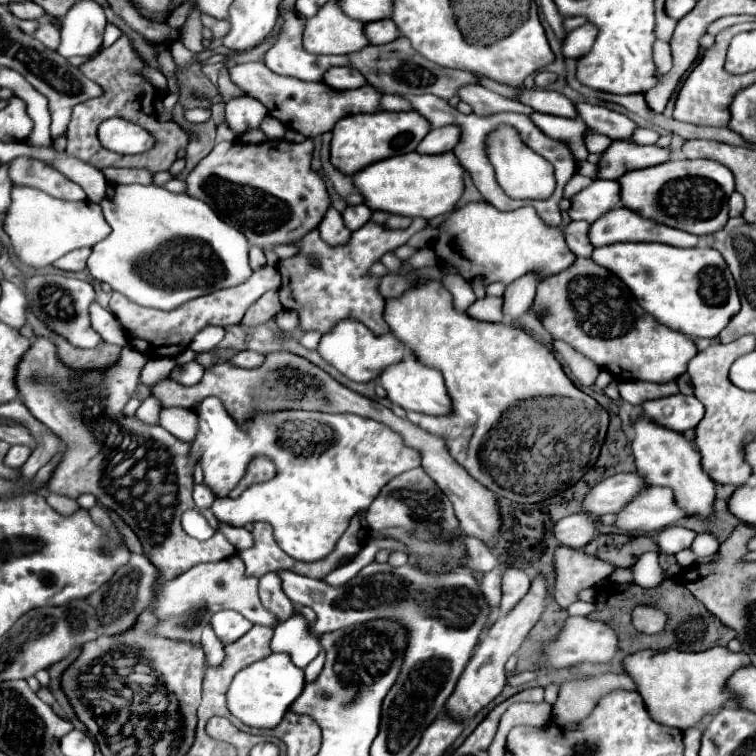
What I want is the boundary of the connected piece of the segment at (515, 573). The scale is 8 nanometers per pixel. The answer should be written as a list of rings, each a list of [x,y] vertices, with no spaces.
[[[511,567],[503,575],[503,599],[501,599],[501,611],[511,611],[519,597],[523,597],[529,591],[531,577],[525,569],[521,567]]]

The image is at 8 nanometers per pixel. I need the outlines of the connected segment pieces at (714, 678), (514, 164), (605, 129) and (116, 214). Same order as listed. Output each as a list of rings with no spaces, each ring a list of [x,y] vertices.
[[[713,647],[701,653],[683,653],[677,649],[637,651],[625,659],[625,669],[635,681],[651,717],[667,727],[687,731],[705,715],[737,701],[735,693],[725,691],[727,679],[741,667],[751,665],[747,653],[733,653],[727,647]]]
[[[501,127],[499,131],[491,133],[489,161],[495,167],[495,177],[499,185],[511,199],[547,199],[551,197],[555,189],[553,165],[543,161],[543,157],[539,157],[537,153],[531,153],[531,149],[523,145],[517,131],[511,131],[509,127]]]
[[[577,103],[575,105],[579,119],[597,133],[603,133],[611,139],[629,139],[633,129],[637,127],[627,115],[611,111],[607,107],[591,105],[591,103]]]
[[[109,183],[107,195],[101,201],[101,209],[105,221],[111,225],[111,233],[95,245],[87,259],[87,267],[95,279],[109,283],[113,291],[123,293],[137,305],[171,311],[183,305],[185,301],[193,299],[185,295],[201,297],[217,289],[239,285],[251,275],[247,257],[249,243],[243,237],[243,233],[221,221],[207,203],[189,197],[187,193],[171,193],[165,187],[157,185]]]

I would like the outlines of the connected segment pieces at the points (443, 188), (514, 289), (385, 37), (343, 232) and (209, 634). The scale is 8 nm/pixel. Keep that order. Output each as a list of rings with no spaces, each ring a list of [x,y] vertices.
[[[417,151],[395,155],[355,173],[353,183],[363,193],[365,203],[371,209],[425,219],[433,219],[437,215],[453,211],[465,189],[463,165],[459,165],[459,159],[451,151],[441,155],[421,155]]]
[[[531,271],[531,273],[525,273],[523,277],[515,279],[511,285],[507,285],[507,291],[505,291],[505,295],[503,295],[503,301],[505,301],[505,303],[503,303],[503,313],[505,313],[503,323],[511,325],[511,323],[515,323],[525,311],[529,311],[539,281],[541,281],[539,271]]]
[[[381,19],[381,21],[367,23],[365,33],[367,33],[367,37],[373,45],[385,45],[385,43],[391,43],[397,37],[401,37],[397,25],[391,19]]]
[[[333,207],[327,209],[327,213],[323,215],[323,221],[319,223],[317,231],[321,233],[321,239],[329,245],[343,245],[349,241],[351,237],[351,231],[343,225],[343,219],[341,219],[341,213]]]
[[[207,625],[203,629],[203,637],[201,637],[201,643],[203,643],[203,649],[205,649],[205,657],[207,657],[207,665],[215,665],[215,663],[221,663],[223,657],[225,657],[225,651],[223,651],[223,643],[213,635],[213,629],[211,625]]]

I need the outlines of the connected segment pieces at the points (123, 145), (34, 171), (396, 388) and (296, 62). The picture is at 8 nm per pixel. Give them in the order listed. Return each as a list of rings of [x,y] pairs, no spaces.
[[[111,118],[103,121],[98,127],[98,139],[101,145],[115,149],[115,153],[143,153],[153,149],[153,135],[137,123],[121,118]]]
[[[17,157],[11,161],[9,177],[13,185],[33,185],[57,199],[65,201],[83,201],[87,199],[83,189],[69,181],[65,175],[59,171],[51,169],[49,165],[31,159],[31,157]]]
[[[413,353],[405,355],[399,365],[389,365],[387,369],[383,369],[383,373],[379,375],[379,385],[387,391],[389,401],[401,405],[405,411],[417,411],[427,415],[447,415],[451,411],[451,399],[447,397],[441,371],[423,365]]]
[[[279,5],[279,15],[283,19],[281,23],[281,31],[279,31],[279,39],[271,45],[271,49],[265,53],[265,65],[279,73],[279,75],[289,75],[301,81],[323,81],[323,75],[327,73],[327,69],[331,67],[345,67],[349,65],[349,57],[347,55],[311,55],[303,49],[301,37],[303,37],[303,25],[305,25],[305,17],[299,17],[299,11],[295,7],[291,9],[281,9]]]

